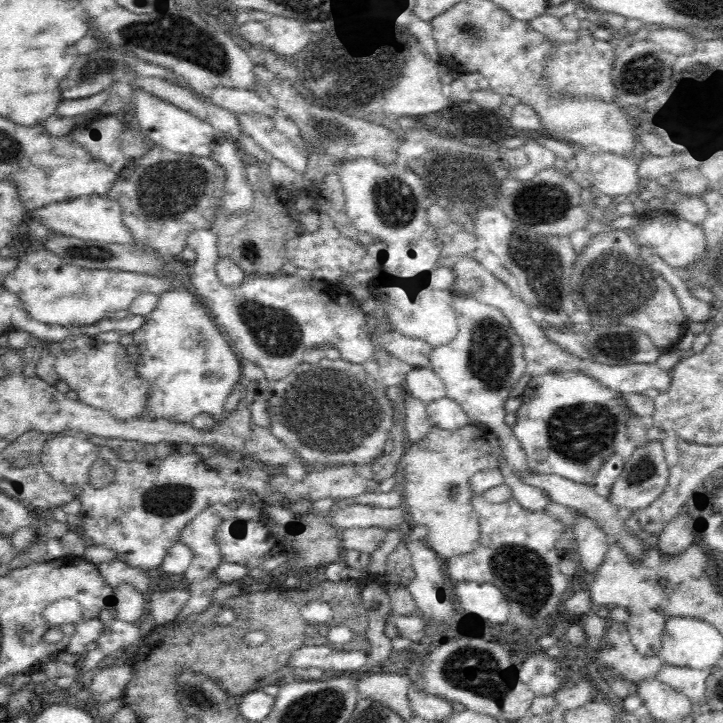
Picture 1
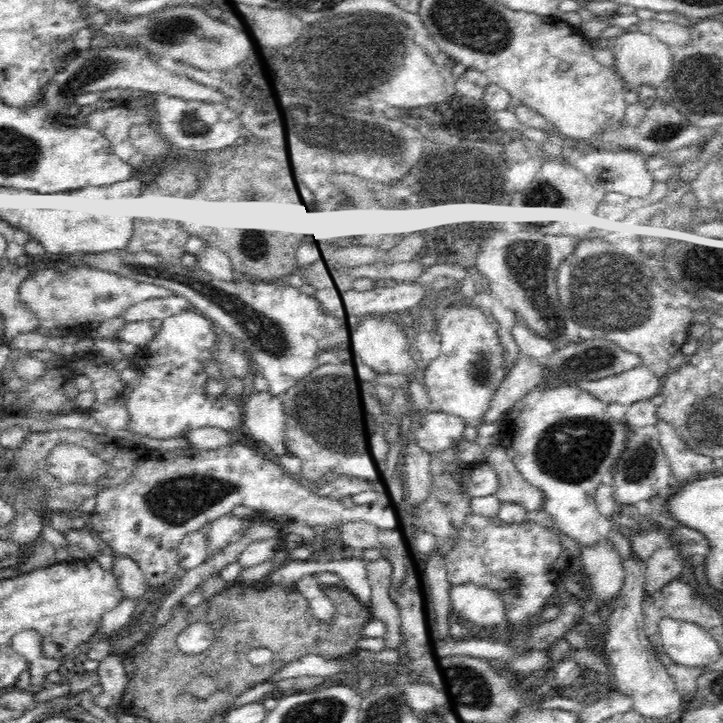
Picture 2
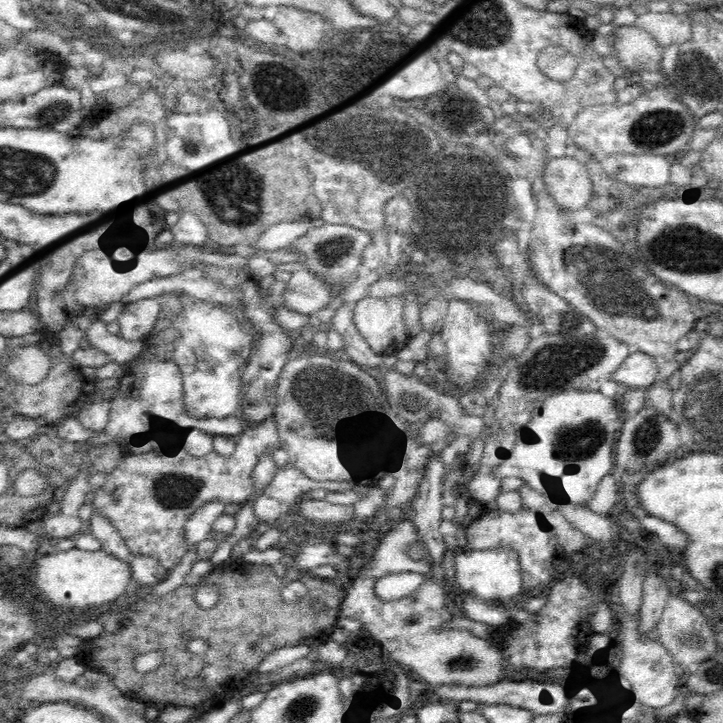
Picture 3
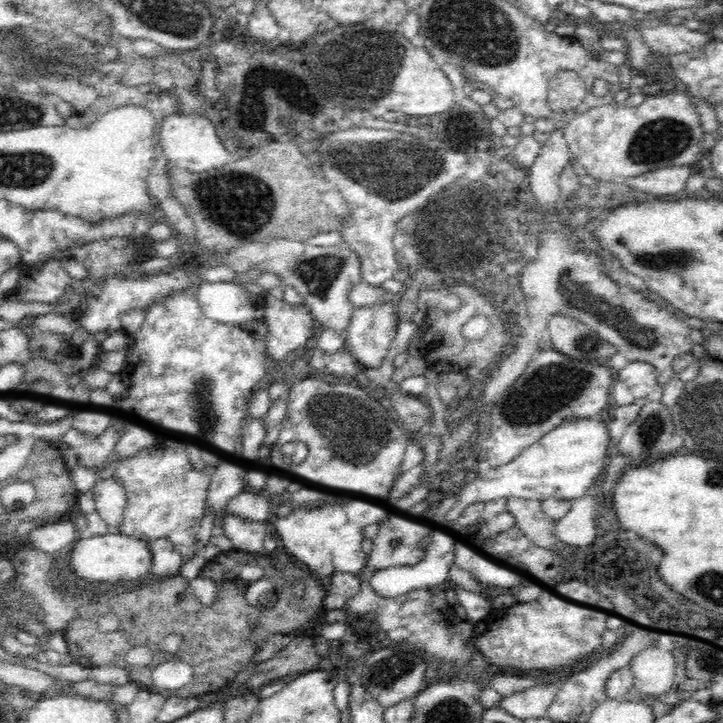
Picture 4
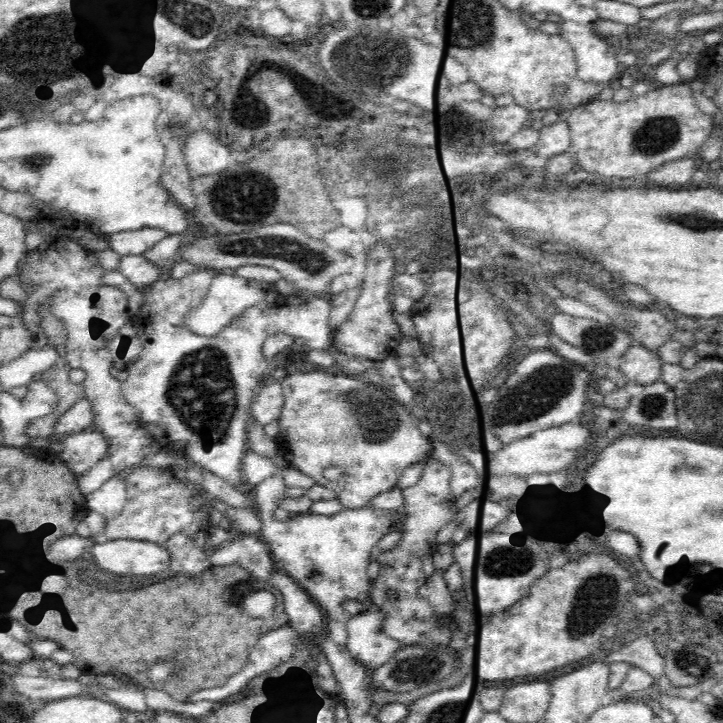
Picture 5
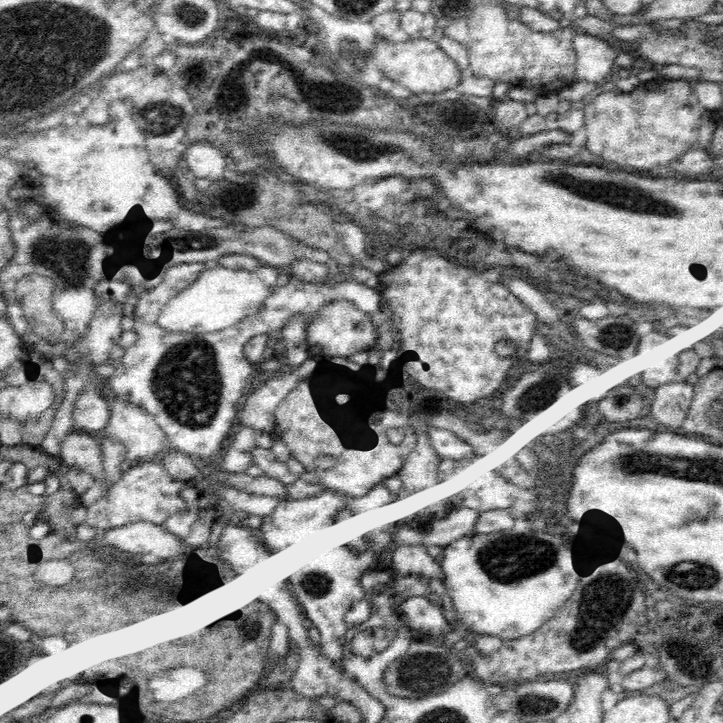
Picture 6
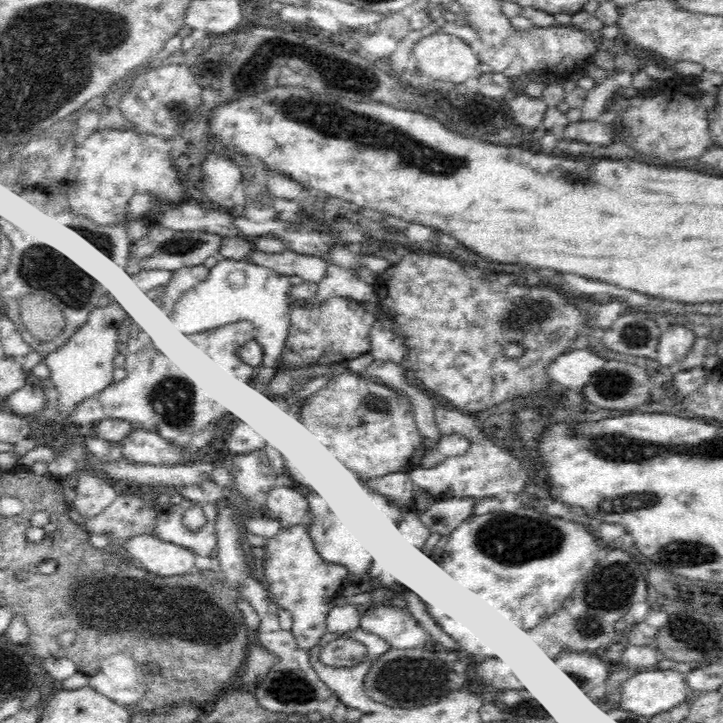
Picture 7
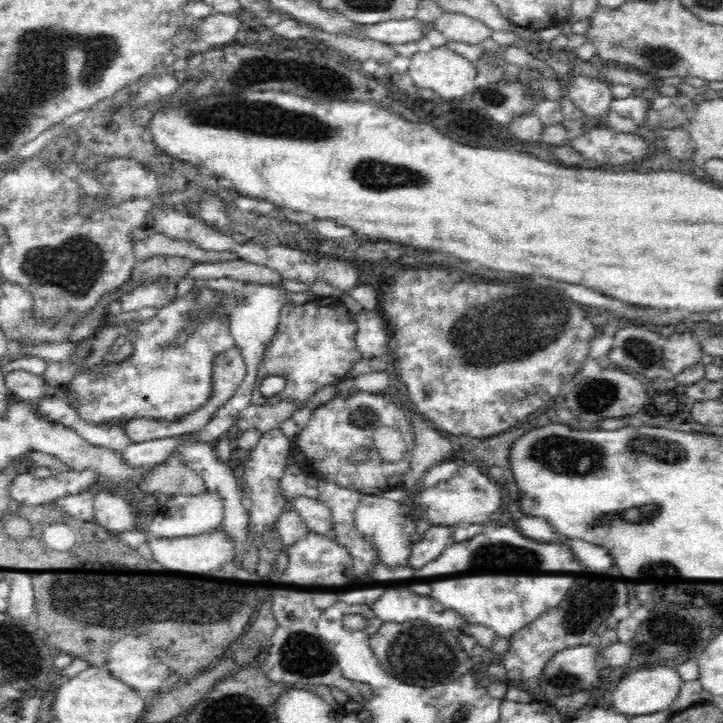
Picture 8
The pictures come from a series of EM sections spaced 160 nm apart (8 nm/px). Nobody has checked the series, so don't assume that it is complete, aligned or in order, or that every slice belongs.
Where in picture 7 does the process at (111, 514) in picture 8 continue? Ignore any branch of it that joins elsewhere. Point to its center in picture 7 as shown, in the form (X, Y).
(93, 494)

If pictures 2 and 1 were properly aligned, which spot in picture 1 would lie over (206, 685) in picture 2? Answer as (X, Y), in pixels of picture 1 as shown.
(203, 677)

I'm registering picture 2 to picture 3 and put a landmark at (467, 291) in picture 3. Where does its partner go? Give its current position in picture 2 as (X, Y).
(461, 310)

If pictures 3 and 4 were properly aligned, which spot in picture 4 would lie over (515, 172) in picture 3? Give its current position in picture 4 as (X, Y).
(521, 187)

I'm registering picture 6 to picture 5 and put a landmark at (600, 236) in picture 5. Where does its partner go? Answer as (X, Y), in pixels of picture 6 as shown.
(605, 230)

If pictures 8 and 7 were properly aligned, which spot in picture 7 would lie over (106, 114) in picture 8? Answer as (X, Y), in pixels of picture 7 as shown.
(116, 99)

